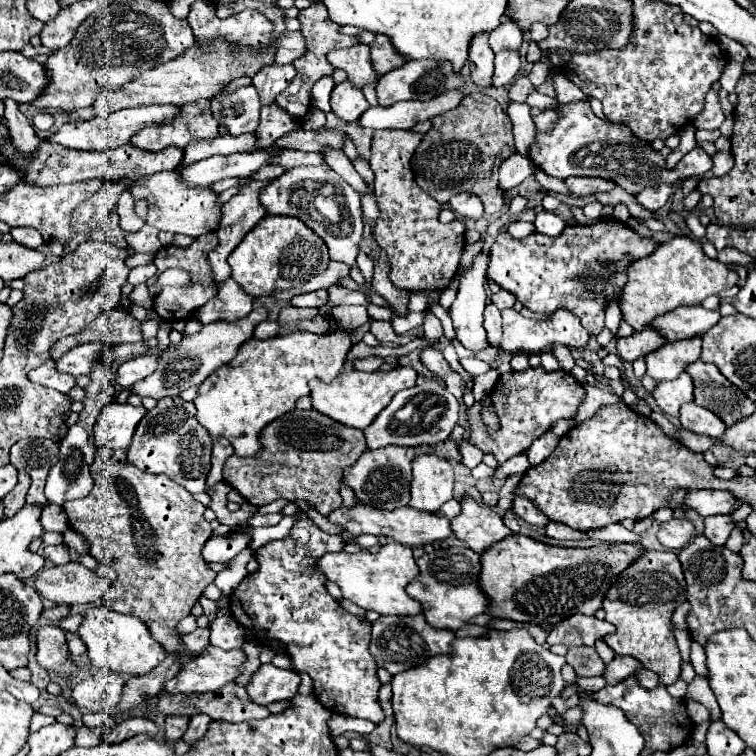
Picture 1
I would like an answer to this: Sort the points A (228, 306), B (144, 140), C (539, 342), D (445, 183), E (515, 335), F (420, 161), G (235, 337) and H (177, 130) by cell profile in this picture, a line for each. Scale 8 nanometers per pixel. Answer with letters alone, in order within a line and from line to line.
A
B H
C E
D F
G

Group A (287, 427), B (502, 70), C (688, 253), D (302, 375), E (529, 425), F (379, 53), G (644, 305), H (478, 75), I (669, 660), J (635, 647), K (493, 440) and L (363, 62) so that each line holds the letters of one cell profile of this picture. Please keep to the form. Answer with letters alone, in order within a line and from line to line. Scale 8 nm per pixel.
A
B
C G
D
E K
F
H
I J
L

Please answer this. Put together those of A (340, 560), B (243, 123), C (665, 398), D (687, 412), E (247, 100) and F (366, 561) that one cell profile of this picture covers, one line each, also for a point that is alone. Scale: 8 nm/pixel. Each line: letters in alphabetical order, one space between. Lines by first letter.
A F
B E
C
D

